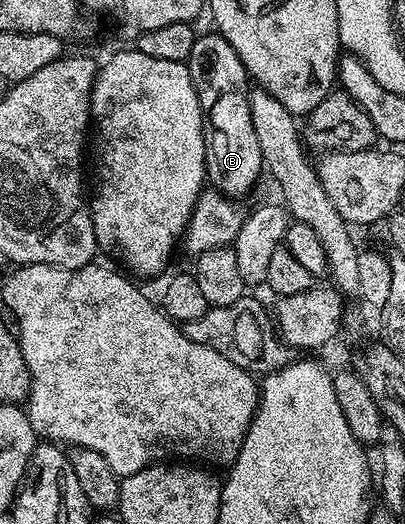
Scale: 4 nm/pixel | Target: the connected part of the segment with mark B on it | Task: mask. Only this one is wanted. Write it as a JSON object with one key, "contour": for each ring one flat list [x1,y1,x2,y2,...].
{"contour":[[196,34,186,62,196,93,200,97,219,95,205,107,206,178,224,197,239,197,235,195,249,190,265,171,261,145,257,145,257,133,253,133,253,117,249,117,249,76,229,41,221,34,210,34]]}

